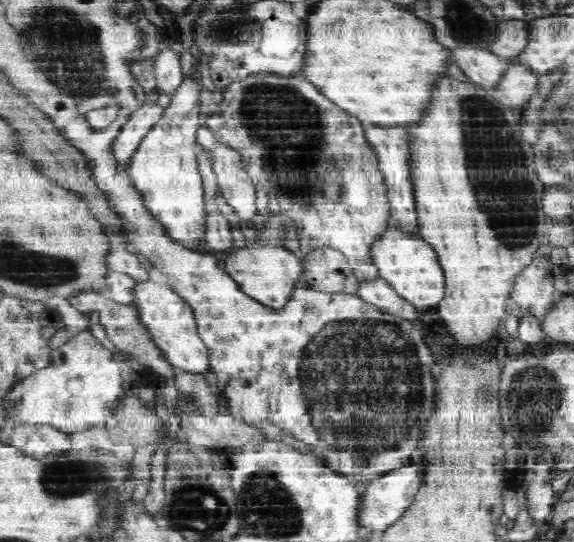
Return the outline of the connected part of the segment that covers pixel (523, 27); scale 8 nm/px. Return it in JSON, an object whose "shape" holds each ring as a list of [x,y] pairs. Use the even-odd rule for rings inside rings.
{"shape":[[[511,19],[505,20],[499,26],[499,37],[492,44],[491,50],[498,56],[515,59],[522,54],[528,46],[530,34],[530,21]]]}

